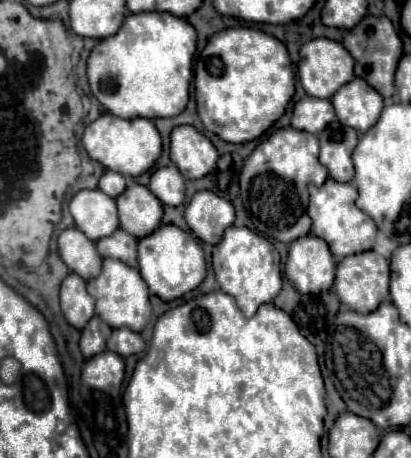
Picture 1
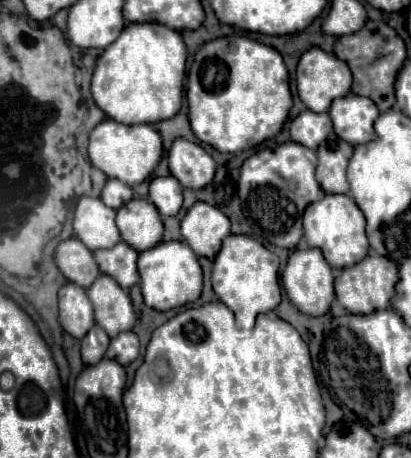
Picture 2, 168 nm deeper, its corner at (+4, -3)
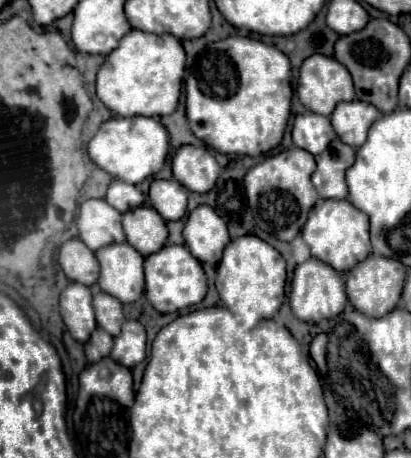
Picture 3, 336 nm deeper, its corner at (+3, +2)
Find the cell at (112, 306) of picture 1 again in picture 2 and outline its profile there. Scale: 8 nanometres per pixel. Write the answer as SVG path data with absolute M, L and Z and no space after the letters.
M102 273L88 289L88 297L94 305L96 323L116 337L122 331L130 331L136 323L136 309L126 289L122 289L114 277Z

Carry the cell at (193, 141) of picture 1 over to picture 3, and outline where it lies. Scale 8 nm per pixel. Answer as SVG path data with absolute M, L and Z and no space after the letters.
M183 146L173 158L173 176L191 192L209 192L219 178L219 164L207 148Z

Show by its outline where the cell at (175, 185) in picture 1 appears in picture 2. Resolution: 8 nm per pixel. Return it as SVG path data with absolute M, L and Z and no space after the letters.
M156 177L150 181L148 199L156 205L160 215L176 215L182 207L182 185L172 177Z

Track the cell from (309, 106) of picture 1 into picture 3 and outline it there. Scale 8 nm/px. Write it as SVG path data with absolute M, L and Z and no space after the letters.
M305 112L295 116L293 120L293 144L297 148L305 148L313 156L319 156L329 142L337 136L327 116L317 116L313 112Z

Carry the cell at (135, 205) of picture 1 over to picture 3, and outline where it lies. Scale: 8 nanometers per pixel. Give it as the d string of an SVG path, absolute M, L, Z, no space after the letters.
M151 206L135 208L133 212L123 214L123 230L127 236L127 242L141 254L151 256L153 252L159 252L167 244L167 226L153 212Z

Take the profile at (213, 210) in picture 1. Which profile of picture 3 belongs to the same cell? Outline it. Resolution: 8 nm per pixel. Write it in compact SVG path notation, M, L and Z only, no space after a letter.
M199 206L189 214L183 230L185 246L199 262L217 266L223 248L229 244L229 232L223 218L209 206Z

